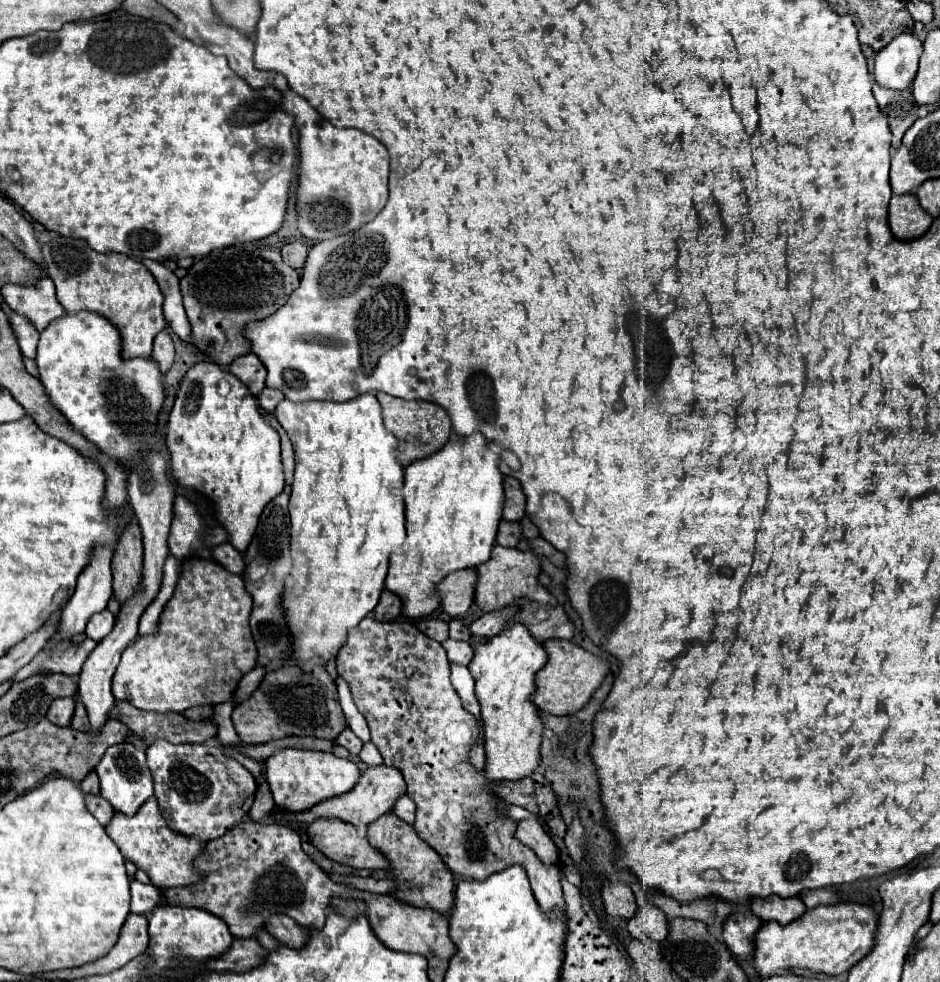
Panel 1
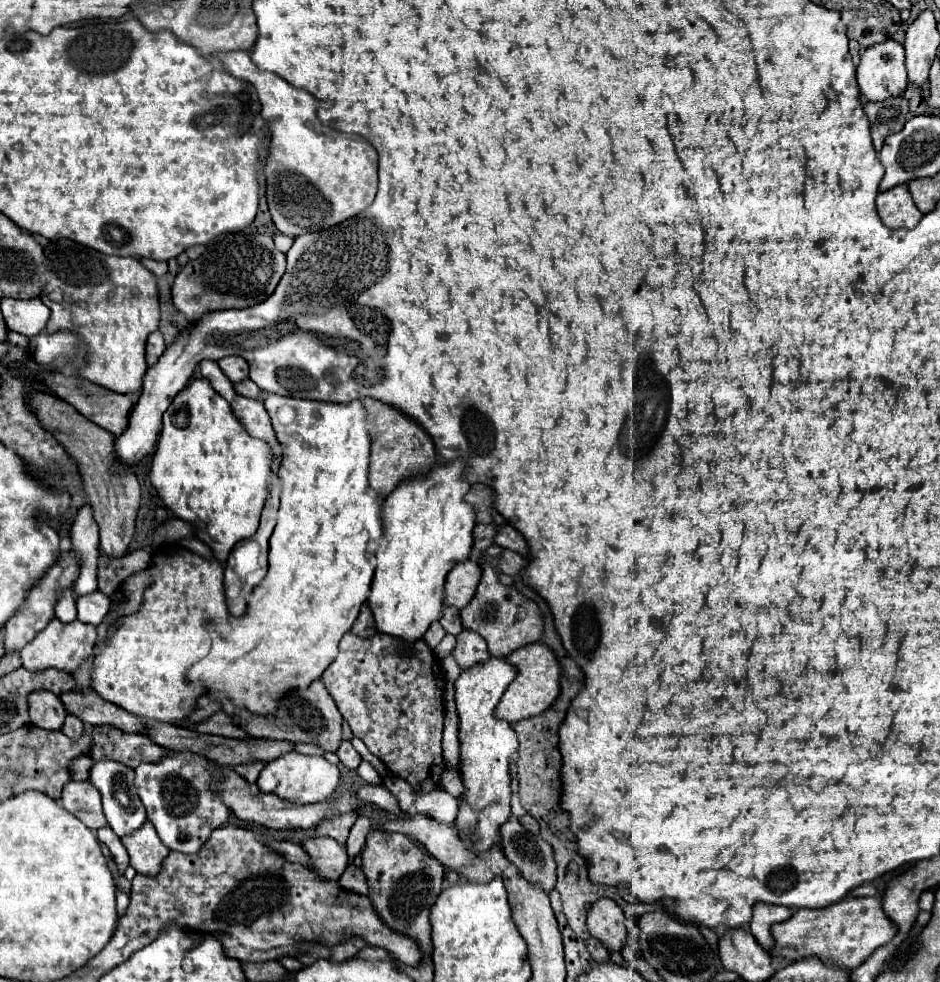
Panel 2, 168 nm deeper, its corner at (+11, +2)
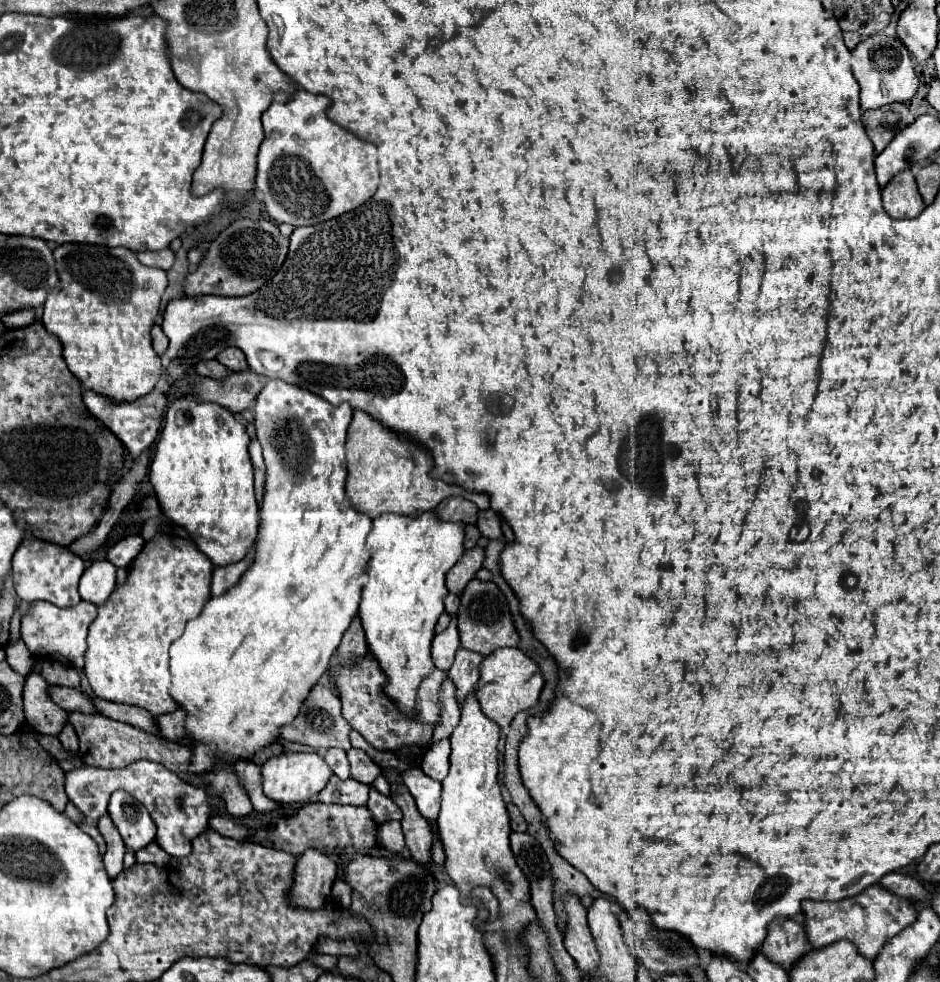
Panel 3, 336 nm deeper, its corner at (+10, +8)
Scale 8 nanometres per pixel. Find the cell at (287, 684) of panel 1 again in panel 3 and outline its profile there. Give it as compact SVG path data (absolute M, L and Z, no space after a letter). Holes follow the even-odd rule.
M316 684L312 690L310 690L310 696L302 702L302 712L298 712L298 716L280 728L280 738L282 740L288 740L288 742L300 742L300 744L308 744L316 750L324 748L342 748L342 750L350 750L350 724L342 718L340 714L342 706L340 706L340 700L338 696L324 684Z

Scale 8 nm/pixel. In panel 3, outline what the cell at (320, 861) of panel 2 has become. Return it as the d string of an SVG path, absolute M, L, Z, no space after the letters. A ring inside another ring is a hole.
M316 848L306 850L296 862L292 902L300 908L322 908L338 876L338 862Z

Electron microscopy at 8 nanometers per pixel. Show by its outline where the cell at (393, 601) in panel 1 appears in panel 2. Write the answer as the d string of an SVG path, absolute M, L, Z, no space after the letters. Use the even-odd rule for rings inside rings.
M363 604L363 606L361 606L361 612L359 612L359 616L357 616L357 620L355 620L355 624L353 624L351 632L353 632L353 634L357 634L357 636L361 636L361 638L369 638L369 636L373 636L373 634L375 634L373 614L371 614L371 610L369 610L369 606L367 606L367 604Z

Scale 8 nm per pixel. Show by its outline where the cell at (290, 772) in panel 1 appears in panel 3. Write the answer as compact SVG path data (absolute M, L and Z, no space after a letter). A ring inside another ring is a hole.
M284 752L262 764L264 794L276 802L304 804L312 796L316 796L328 784L330 778L332 778L332 770L328 768L328 764L318 752Z

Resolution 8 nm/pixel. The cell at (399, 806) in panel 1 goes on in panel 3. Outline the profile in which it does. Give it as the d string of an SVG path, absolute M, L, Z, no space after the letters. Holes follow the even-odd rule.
M330 748L330 750L326 750L324 760L326 760L326 764L330 766L330 770L332 770L338 778L342 778L342 780L352 778L352 776L350 776L350 764L348 764L348 758L346 758L346 752L344 752L344 750L340 750L340 748Z

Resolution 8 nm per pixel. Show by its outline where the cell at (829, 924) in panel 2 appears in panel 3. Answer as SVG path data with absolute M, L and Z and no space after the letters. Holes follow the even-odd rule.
M872 884L858 896L840 902L804 900L802 914L804 914L806 940L814 948L824 948L838 940L850 940L858 948L858 952L870 960L890 938L894 938L898 932L902 932L906 926L910 926L916 920L916 910L910 900L898 898L888 890L882 890L878 884Z

